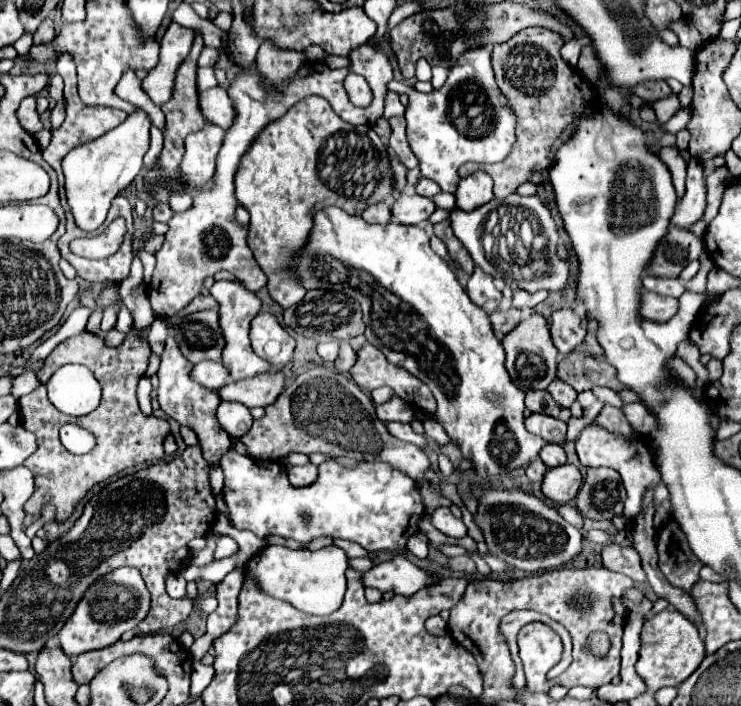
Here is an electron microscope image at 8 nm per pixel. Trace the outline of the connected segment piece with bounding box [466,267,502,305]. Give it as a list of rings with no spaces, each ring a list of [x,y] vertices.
[[[474,269],[468,285],[466,285],[466,291],[470,295],[470,299],[476,303],[476,305],[484,305],[486,301],[490,299],[500,299],[502,293],[494,287],[492,283],[492,277],[488,273],[484,273],[482,269]]]

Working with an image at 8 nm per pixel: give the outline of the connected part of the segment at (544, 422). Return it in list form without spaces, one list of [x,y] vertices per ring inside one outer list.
[[[532,413],[526,419],[526,429],[548,443],[562,443],[566,439],[566,423],[542,413]]]

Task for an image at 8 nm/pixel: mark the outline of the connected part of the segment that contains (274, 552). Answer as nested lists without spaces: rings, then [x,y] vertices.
[[[268,545],[248,561],[246,573],[256,579],[262,593],[288,601],[308,615],[328,615],[342,605],[346,591],[346,567],[346,553],[336,545],[324,547],[320,551],[292,551],[288,547]]]

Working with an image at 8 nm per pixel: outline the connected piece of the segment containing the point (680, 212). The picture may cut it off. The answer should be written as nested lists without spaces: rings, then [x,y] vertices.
[[[690,157],[686,175],[686,195],[682,197],[682,201],[678,201],[672,223],[676,223],[680,229],[688,229],[704,215],[704,209],[706,209],[704,163],[700,163],[698,157]]]

